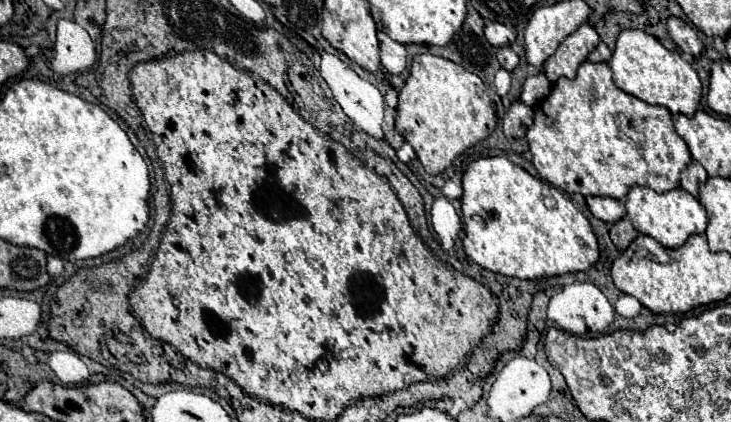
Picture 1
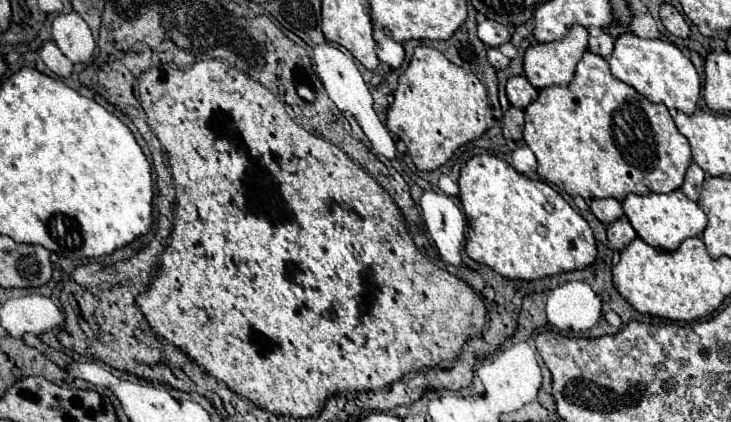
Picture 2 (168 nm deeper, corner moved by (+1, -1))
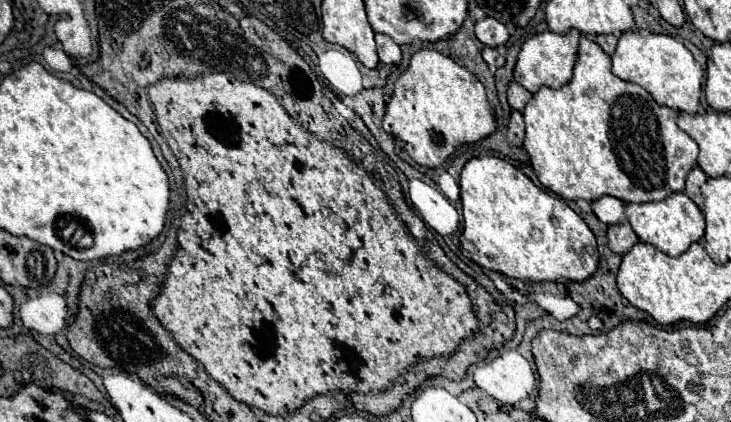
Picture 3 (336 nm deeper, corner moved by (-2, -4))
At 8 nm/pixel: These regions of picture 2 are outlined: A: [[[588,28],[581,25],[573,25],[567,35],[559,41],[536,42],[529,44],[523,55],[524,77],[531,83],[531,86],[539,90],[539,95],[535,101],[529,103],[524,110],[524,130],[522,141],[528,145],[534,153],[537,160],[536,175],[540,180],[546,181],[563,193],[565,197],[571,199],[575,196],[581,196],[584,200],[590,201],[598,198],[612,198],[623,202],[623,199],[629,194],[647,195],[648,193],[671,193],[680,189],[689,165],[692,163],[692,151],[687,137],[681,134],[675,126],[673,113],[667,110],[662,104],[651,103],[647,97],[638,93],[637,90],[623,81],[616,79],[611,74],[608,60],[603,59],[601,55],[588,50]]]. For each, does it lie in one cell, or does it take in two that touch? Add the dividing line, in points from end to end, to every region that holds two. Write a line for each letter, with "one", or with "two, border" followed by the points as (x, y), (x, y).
A: two, border (587, 49), (576, 63), (572, 79), (565, 86), (549, 85), (539, 90)

